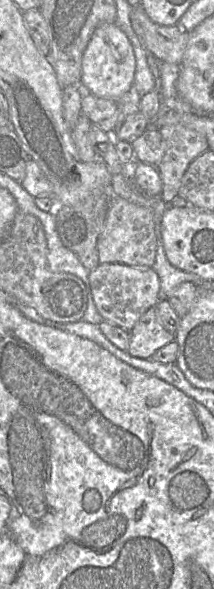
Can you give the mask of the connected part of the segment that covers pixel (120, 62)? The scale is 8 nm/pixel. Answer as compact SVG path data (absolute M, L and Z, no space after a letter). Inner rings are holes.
M116 23L102 24L94 31L82 56L81 84L90 94L118 100L132 86L136 58L133 46Z

